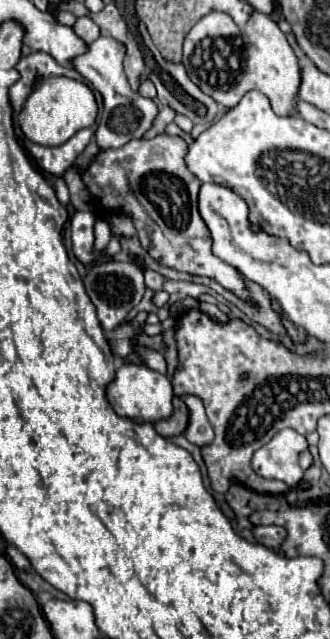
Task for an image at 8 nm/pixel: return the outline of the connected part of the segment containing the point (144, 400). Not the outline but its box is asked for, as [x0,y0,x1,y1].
[105,362,173,422]

